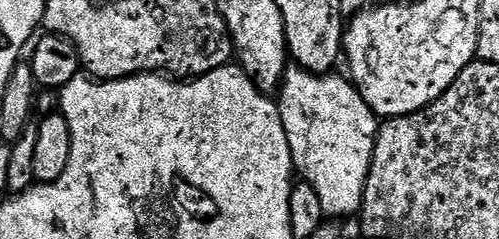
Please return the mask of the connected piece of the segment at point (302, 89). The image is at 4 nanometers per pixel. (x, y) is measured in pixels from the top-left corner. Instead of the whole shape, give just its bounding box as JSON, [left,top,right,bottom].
[277,65,380,220]

